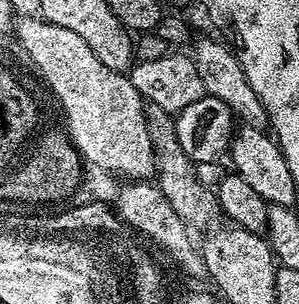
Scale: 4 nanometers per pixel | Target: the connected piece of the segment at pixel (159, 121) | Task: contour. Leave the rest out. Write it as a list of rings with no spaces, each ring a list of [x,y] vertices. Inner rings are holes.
[[[154,102],[148,104],[153,108],[151,110],[146,105],[145,122],[149,126],[149,135],[153,145],[155,184],[161,189],[163,196],[167,196],[167,204],[171,204],[171,208],[175,208],[175,216],[179,216],[179,220],[183,220],[185,225],[194,231],[201,229],[204,231],[210,225],[208,222],[213,217],[218,217],[217,195],[210,187],[197,179],[195,164],[185,155],[183,148],[179,148],[179,136],[175,136],[174,115],[159,108],[159,104]]]

